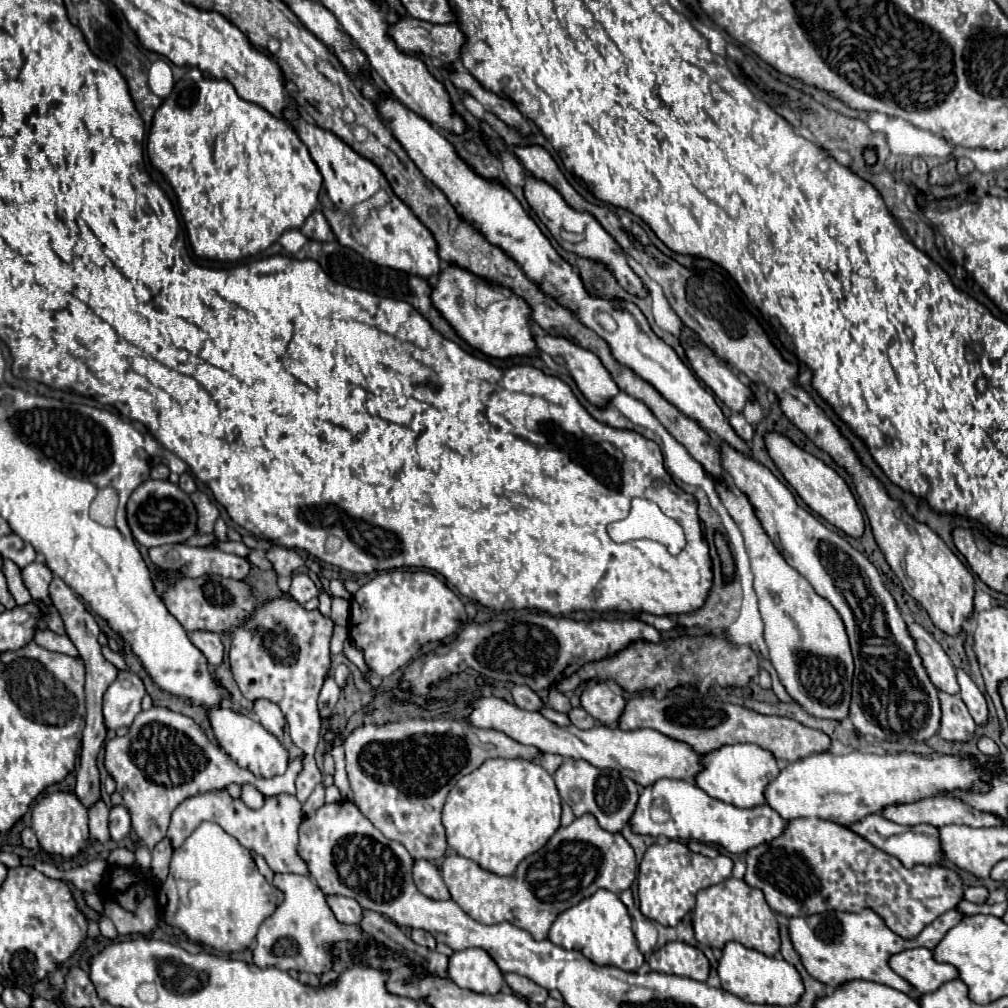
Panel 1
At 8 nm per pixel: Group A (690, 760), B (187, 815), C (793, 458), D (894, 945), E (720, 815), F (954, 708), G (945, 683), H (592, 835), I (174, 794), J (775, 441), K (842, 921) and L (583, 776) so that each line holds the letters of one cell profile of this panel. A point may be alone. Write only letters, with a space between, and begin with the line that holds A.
A
B
C J
D K
E
F
G
H
I
L

